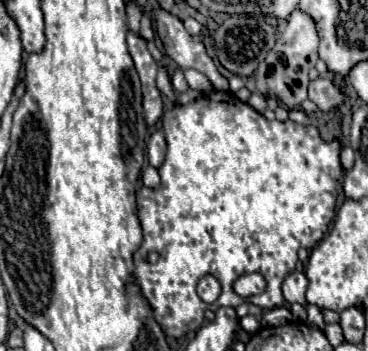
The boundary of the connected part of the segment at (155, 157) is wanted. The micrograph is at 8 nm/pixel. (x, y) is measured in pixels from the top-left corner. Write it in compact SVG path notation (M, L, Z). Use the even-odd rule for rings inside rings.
M156 129L150 135L150 141L148 141L148 161L150 161L150 165L158 169L160 163L164 161L164 155L166 155L166 137L164 137L162 129Z

